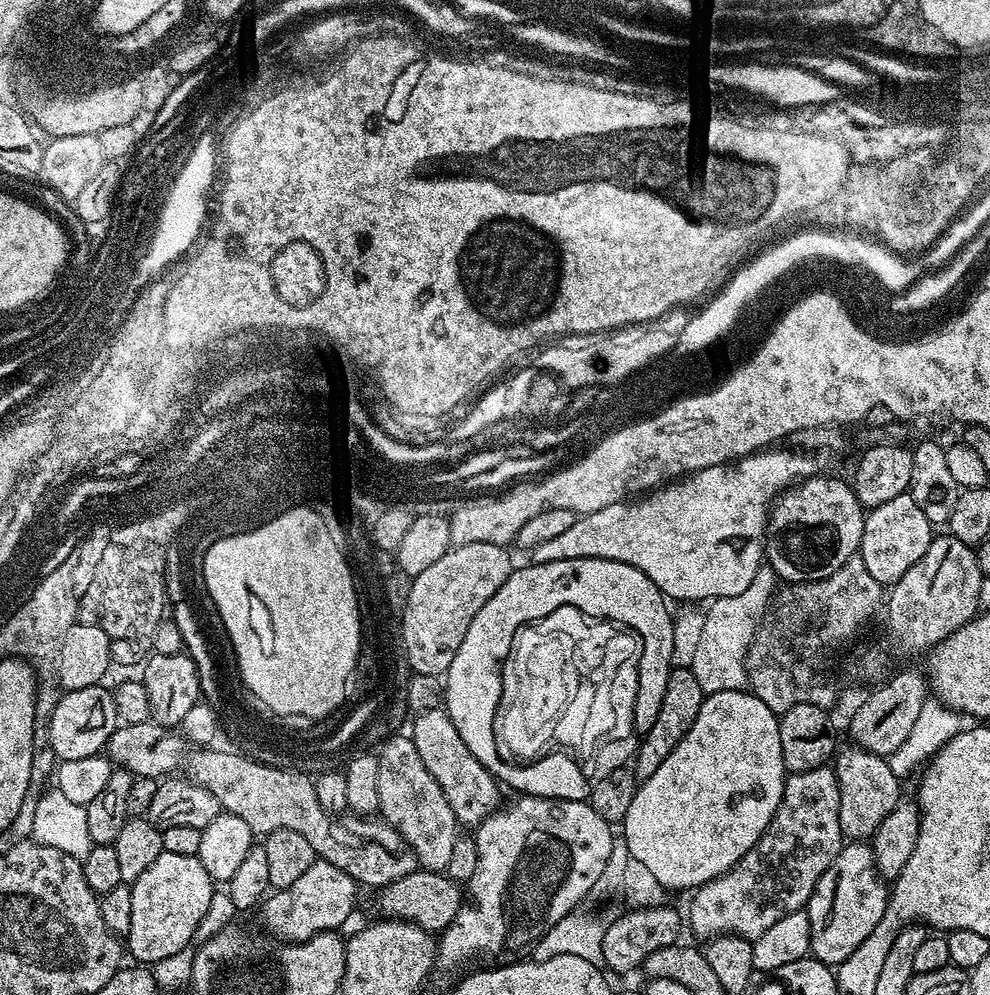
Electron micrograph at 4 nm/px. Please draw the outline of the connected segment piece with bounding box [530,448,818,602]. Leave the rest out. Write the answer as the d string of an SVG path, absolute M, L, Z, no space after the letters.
M784 448L778 449L777 452L772 451L774 450L760 450L751 456L741 456L735 462L722 463L713 468L703 468L700 472L685 475L683 478L677 479L667 486L660 486L655 490L649 491L643 498L637 499L640 500L637 504L621 502L606 506L597 512L585 512L576 519L574 526L568 527L562 533L561 537L555 537L547 542L542 542L542 546L531 549L531 563L545 564L546 562L562 562L563 560L613 560L614 562L622 562L623 564L629 564L638 570L642 570L642 574L650 577L655 582L656 587L672 602L711 602L717 596L742 594L742 590L746 590L746 586L750 586L750 582L754 582L754 578L759 574L762 561L766 556L764 539L770 515L770 502L775 501L776 497L784 489L791 488L801 478L815 476L818 472L815 462L808 457L811 455L807 451L795 450L796 452L787 452Z

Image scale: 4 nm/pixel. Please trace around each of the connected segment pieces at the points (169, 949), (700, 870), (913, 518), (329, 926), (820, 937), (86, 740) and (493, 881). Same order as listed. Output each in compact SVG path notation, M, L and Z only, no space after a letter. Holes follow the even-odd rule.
M165 852L154 858L142 878L130 885L130 930L126 934L126 948L133 961L154 966L162 958L170 958L196 940L198 924L210 906L214 881L206 874L199 856Z
M726 690L705 695L702 710L698 710L698 718L694 718L694 726L690 726L682 742L678 742L678 746L670 750L670 758L666 758L666 762L662 762L662 766L658 766L658 770L654 770L654 774L650 774L650 778L643 781L636 789L634 802L630 802L630 810L626 810L626 818L622 822L622 829L624 828L622 837L628 843L629 854L632 858L641 861L650 870L651 879L657 880L662 887L695 890L700 885L713 880L715 876L721 876L723 872L734 868L736 863L755 846L758 838L762 838L780 805L785 779L786 769L782 758L782 738L777 713L772 712L770 706L762 702L762 698L753 696L748 690L738 692Z
M905 494L898 498L890 498L890 502L882 502L882 506L871 509L864 518L864 533L860 539L858 555L862 562L866 562L866 570L870 570L870 575L882 586L897 584L926 554L934 535L934 526L918 510L918 502L914 502L911 494Z
M317 859L315 863L297 878L292 885L273 891L263 901L264 924L269 928L271 935L283 938L288 942L299 942L314 938L320 932L336 932L348 920L352 906L356 902L358 885L336 866ZM285 936L285 937L280 937Z
M848 842L841 848L838 858L830 862L830 870L818 878L818 886L808 900L810 918L810 952L823 964L838 966L878 926L878 918L888 905L890 888L876 871L871 843Z
M104 686L83 688L73 692L64 692L61 699L55 701L51 716L47 717L47 747L52 749L57 761L74 758L90 758L97 755L107 745L109 737L118 727L116 701L113 693Z
M521 795L520 800L513 804L505 803L499 810L492 812L479 826L475 829L474 835L476 845L478 846L478 867L474 870L474 878L467 881L466 892L472 895L472 908L462 906L454 918L450 928L445 928L439 933L438 943L436 945L435 963L444 968L456 968L459 964L468 964L471 960L485 960L483 963L488 966L503 966L506 964L515 964L521 959L520 951L531 949L539 940L548 933L562 918L566 918L571 912L577 911L580 899L587 892L591 893L595 889L598 877L601 876L602 870L606 869L607 859L610 858L612 839L614 837L613 825L607 820L603 820L591 803L583 800L548 800L544 796L526 796Z

